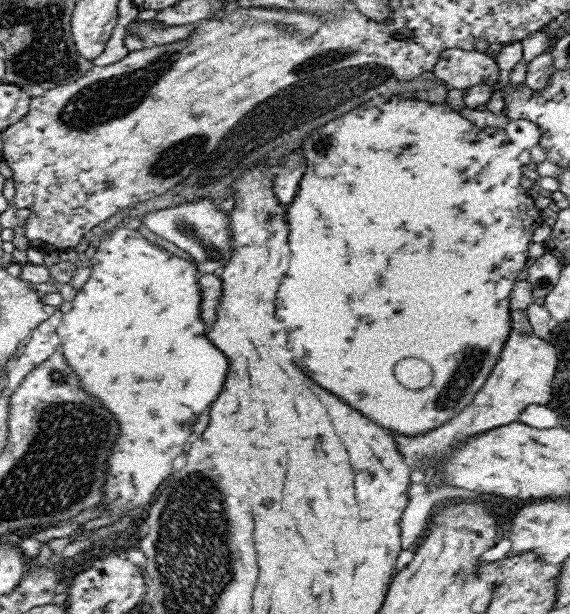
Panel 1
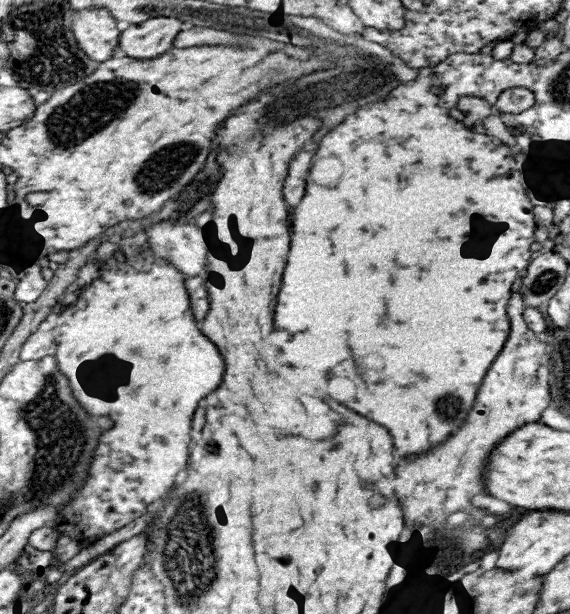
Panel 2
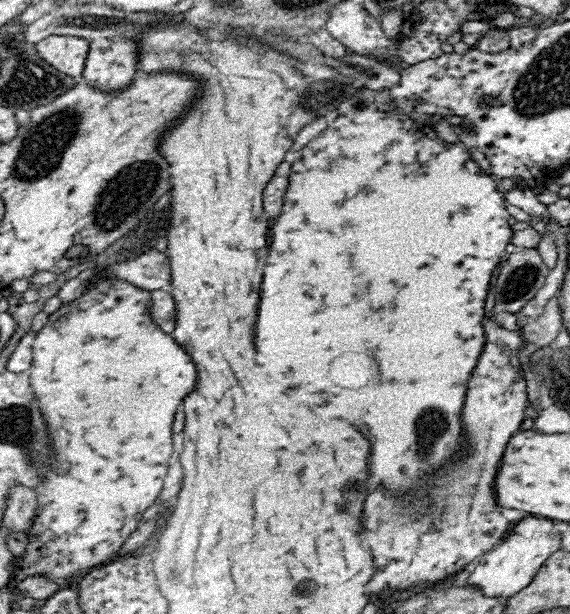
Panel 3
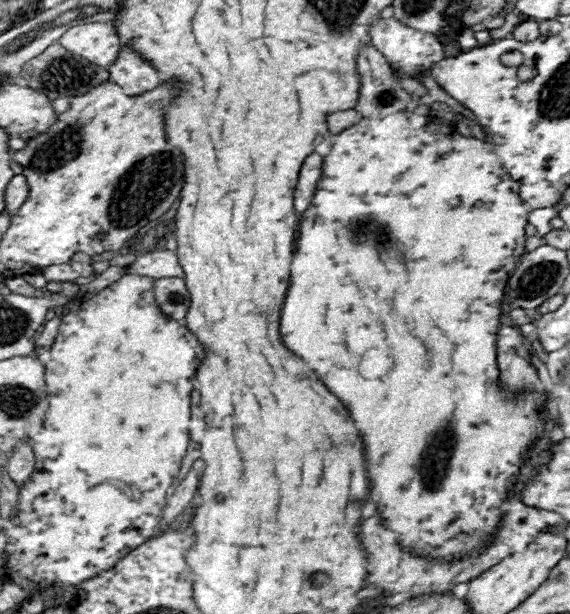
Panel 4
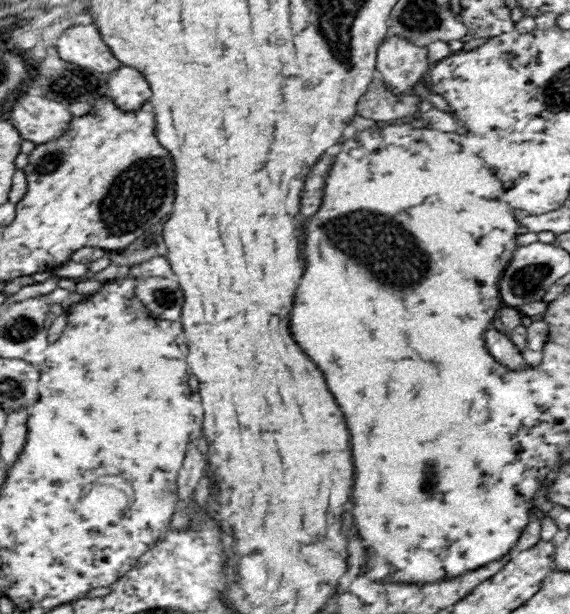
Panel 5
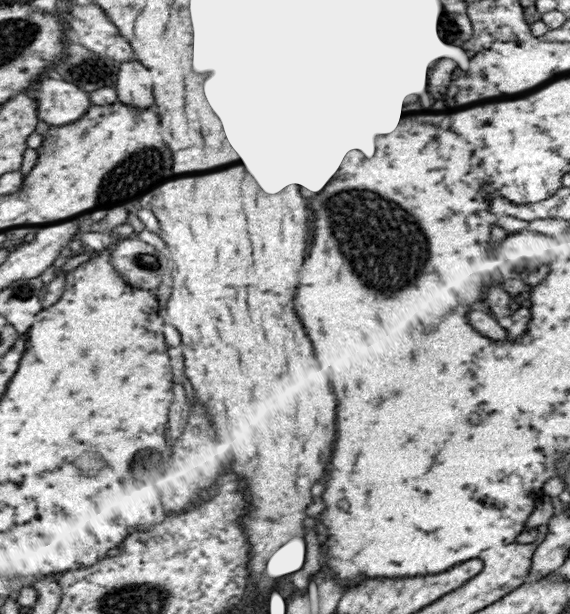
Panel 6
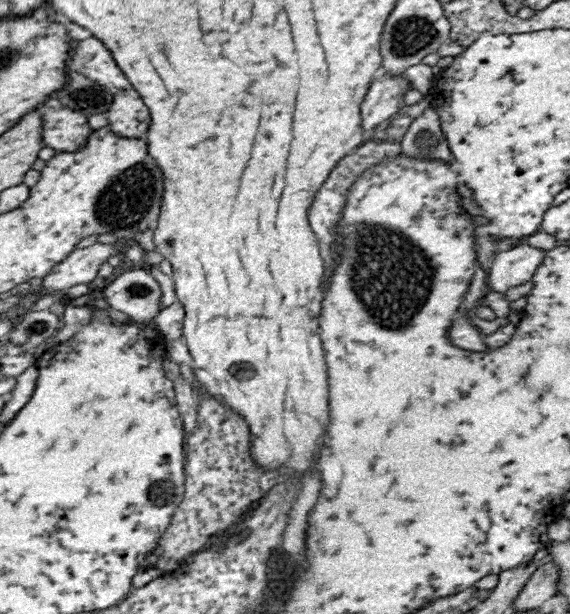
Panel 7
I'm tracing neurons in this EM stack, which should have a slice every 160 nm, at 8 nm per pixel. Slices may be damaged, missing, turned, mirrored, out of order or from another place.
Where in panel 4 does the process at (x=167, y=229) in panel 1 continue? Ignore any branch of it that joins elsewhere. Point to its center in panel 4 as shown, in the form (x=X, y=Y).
(x=159, y=264)

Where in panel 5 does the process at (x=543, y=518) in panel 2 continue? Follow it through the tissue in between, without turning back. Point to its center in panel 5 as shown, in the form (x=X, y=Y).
(x=516, y=582)

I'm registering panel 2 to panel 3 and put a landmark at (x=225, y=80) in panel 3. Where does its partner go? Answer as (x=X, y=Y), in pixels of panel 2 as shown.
(x=254, y=70)

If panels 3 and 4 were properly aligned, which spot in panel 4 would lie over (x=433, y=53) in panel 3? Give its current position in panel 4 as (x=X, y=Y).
(x=463, y=49)

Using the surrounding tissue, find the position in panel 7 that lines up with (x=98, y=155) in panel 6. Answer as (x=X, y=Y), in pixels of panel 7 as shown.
(x=93, y=172)

